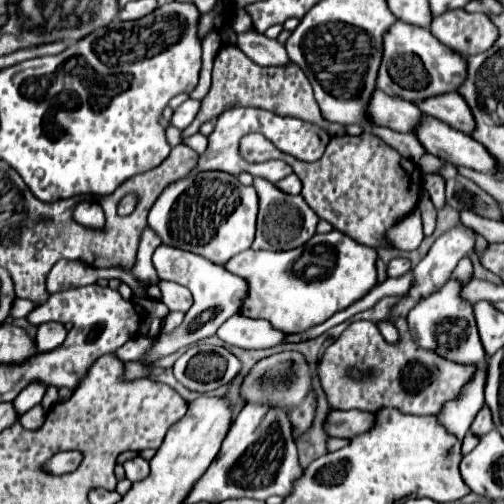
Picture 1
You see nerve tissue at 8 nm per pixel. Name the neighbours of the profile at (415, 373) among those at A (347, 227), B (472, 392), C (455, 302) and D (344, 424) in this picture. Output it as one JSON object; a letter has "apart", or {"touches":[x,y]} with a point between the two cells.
{"A":"apart","B":{"touches":[460,392]},"C":{"touches":[433,349]},"D":{"touches":[352,409]}}

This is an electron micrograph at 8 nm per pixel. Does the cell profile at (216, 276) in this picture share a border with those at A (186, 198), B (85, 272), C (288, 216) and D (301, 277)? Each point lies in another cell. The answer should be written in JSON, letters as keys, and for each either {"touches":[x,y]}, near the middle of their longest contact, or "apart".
{"A":{"touches":[192,253]},"B":"apart","C":"apart","D":{"touches":[244,281]}}

